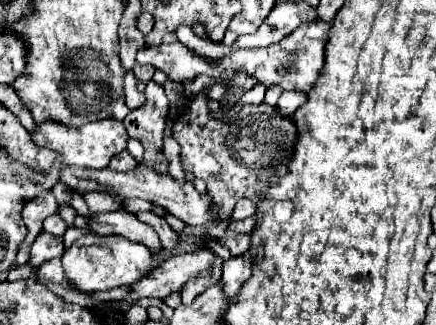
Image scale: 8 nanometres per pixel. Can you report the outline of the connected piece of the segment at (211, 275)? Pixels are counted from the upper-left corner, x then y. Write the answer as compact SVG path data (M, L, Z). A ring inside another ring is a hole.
M217 257L217 259L213 261L211 271L209 271L207 275L201 275L201 277L191 279L189 283L185 283L185 287L181 289L181 299L183 299L183 303L191 303L201 291L205 291L205 287L215 285L217 279L221 277L221 265L223 265L223 259Z

